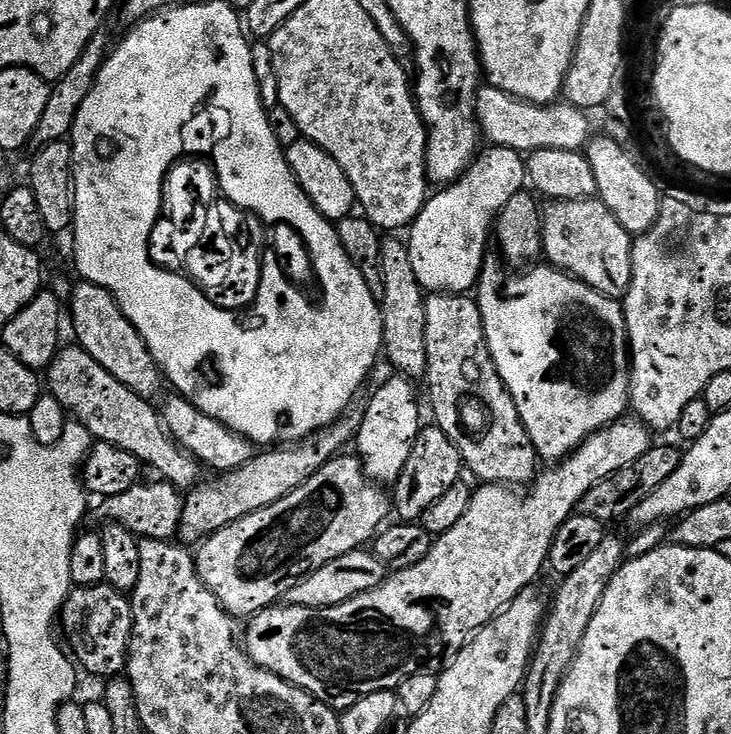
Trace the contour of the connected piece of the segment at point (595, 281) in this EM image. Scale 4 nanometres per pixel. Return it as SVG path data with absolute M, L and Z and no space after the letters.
M599 198L557 200L543 213L543 240L547 263L586 282L603 296L623 298L632 277L633 237Z

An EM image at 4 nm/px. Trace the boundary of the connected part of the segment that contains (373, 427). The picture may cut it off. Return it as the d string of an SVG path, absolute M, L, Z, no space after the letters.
M407 376L392 377L363 405L364 417L354 441L360 464L366 475L381 486L395 485L410 459L410 450L422 427L420 404L416 401L416 388Z

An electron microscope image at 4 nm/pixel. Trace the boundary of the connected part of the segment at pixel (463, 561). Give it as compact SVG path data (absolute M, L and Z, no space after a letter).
M626 416L584 440L580 447L576 448L564 460L555 463L553 466L545 467L548 469L545 472L543 469L531 485L530 491L532 491L532 496L526 497L525 500L519 500L518 497L511 496L508 493L511 491L507 487L498 484L484 484L476 491L473 491L472 501L470 506L466 506L466 514L462 514L462 519L450 530L446 530L446 534L438 537L432 545L430 554L426 554L426 558L422 558L422 562L418 562L418 566L410 566L409 568L393 571L385 579L384 583L379 584L374 590L358 594L338 606L303 608L302 606L288 604L287 606L263 608L261 612L256 613L246 624L248 656L251 657L259 668L270 670L275 676L281 676L286 683L292 684L295 688L305 688L315 700L321 700L327 708L333 710L343 710L354 706L354 702L358 702L366 694L391 692L399 689L402 681L407 676L414 675L415 672L430 672L433 674L443 672L456 659L456 655L466 647L475 633L479 632L481 628L485 628L498 613L504 611L518 593L525 591L529 586L535 585L532 583L535 582L536 575L540 572L540 567L543 569L548 563L548 551L554 542L554 534L561 528L563 522L577 511L587 491L604 478L609 477L610 474L622 469L623 466L628 466L632 462L637 461L646 450L652 447L654 440L651 440L651 438L653 439L651 429L642 419L637 416Z

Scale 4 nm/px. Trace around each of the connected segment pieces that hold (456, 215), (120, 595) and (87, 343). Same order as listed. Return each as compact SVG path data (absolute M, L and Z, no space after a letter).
M487 147L481 151L471 167L451 184L433 193L418 218L409 227L406 243L410 250L410 262L419 284L428 292L435 293L469 293L478 283L480 272L487 257L486 244L492 236L495 220L501 210L514 196L527 185L527 163L525 157L510 147Z
M109 584L73 587L60 608L58 628L75 663L92 676L111 678L121 675L128 666L130 638L134 630L132 601L127 595Z
M81 279L72 289L72 332L76 335L75 343L98 362L105 370L110 370L122 386L130 386L134 394L138 394L149 402L155 401L161 395L162 373L154 362L142 334L126 318L126 314L118 306L109 288L98 286L94 282Z

